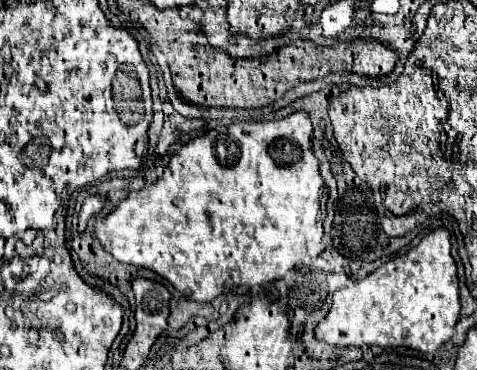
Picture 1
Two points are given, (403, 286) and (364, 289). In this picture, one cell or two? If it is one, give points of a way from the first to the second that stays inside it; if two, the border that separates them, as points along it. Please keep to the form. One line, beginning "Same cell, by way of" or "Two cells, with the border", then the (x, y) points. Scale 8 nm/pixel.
Same cell, by way of (384, 292)

